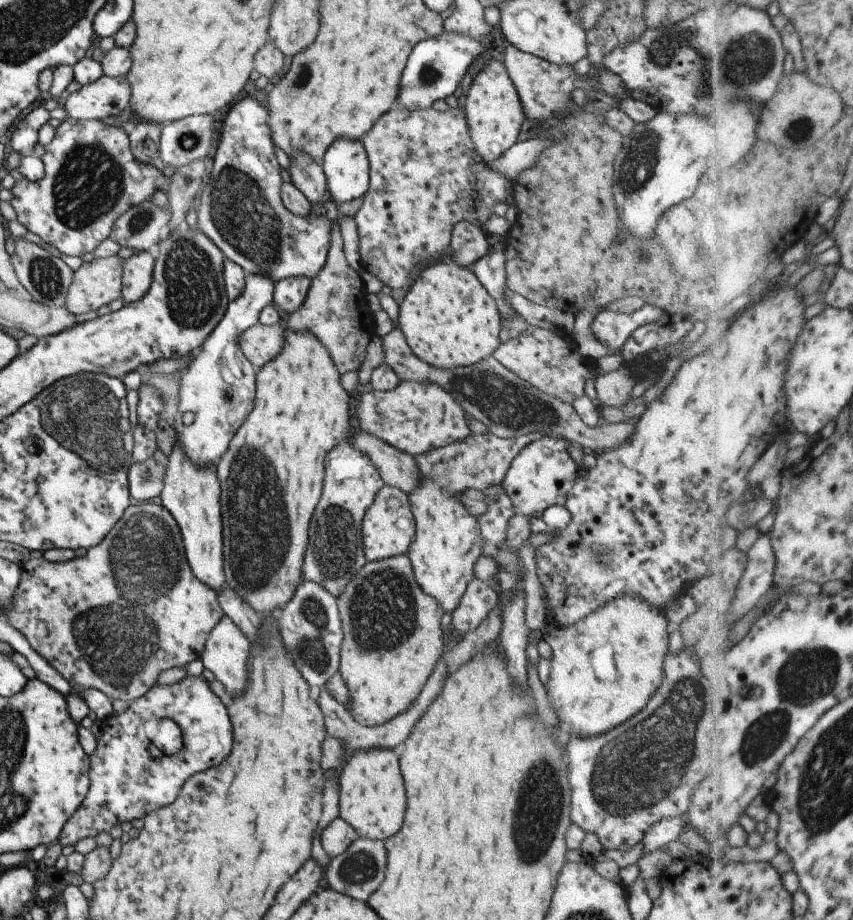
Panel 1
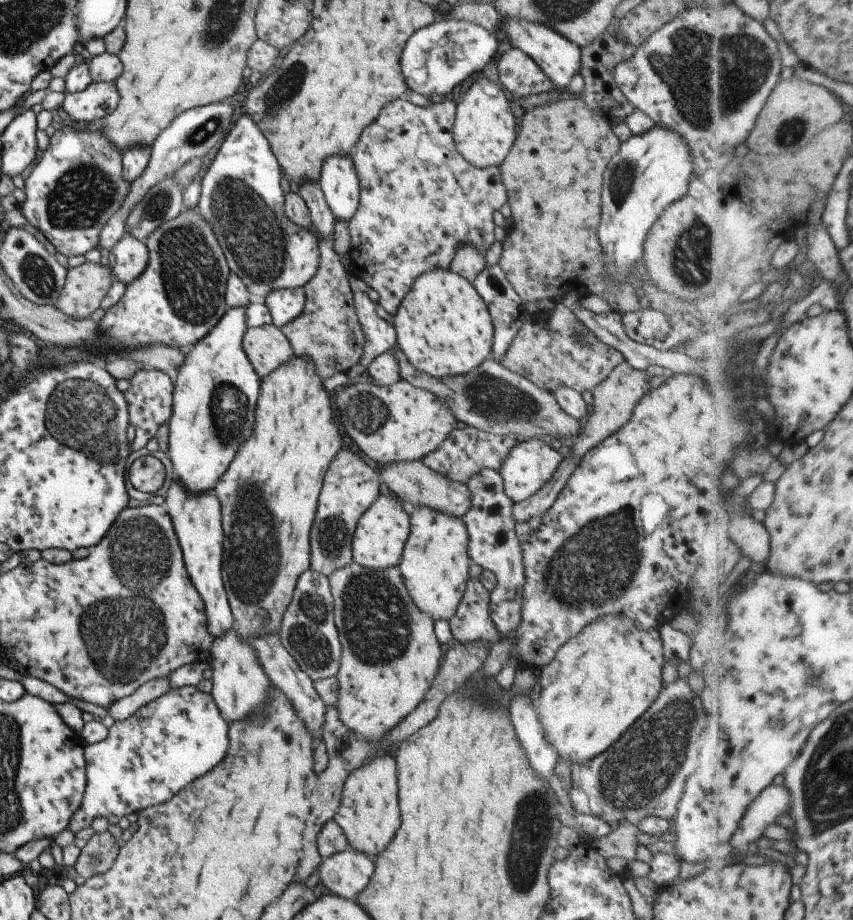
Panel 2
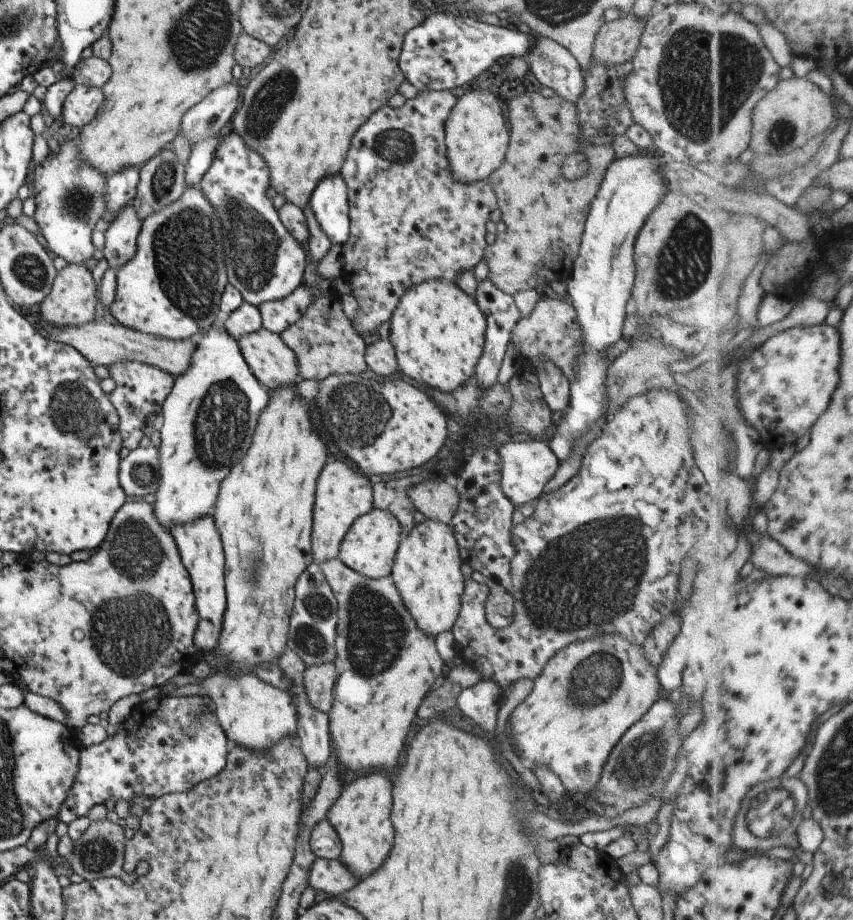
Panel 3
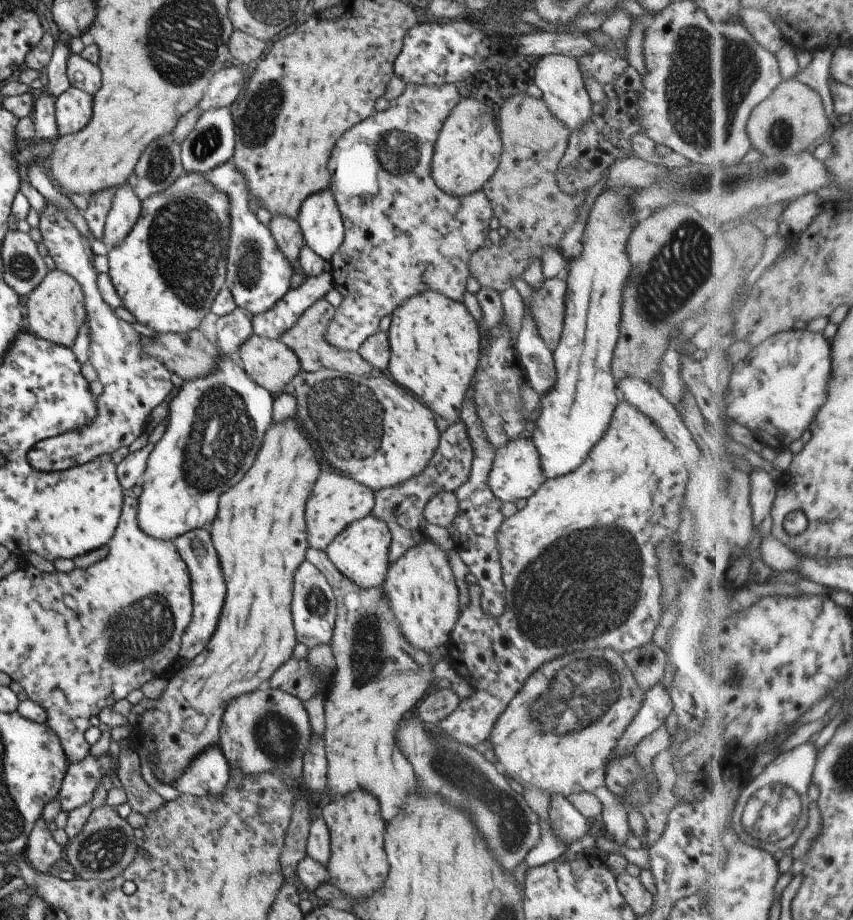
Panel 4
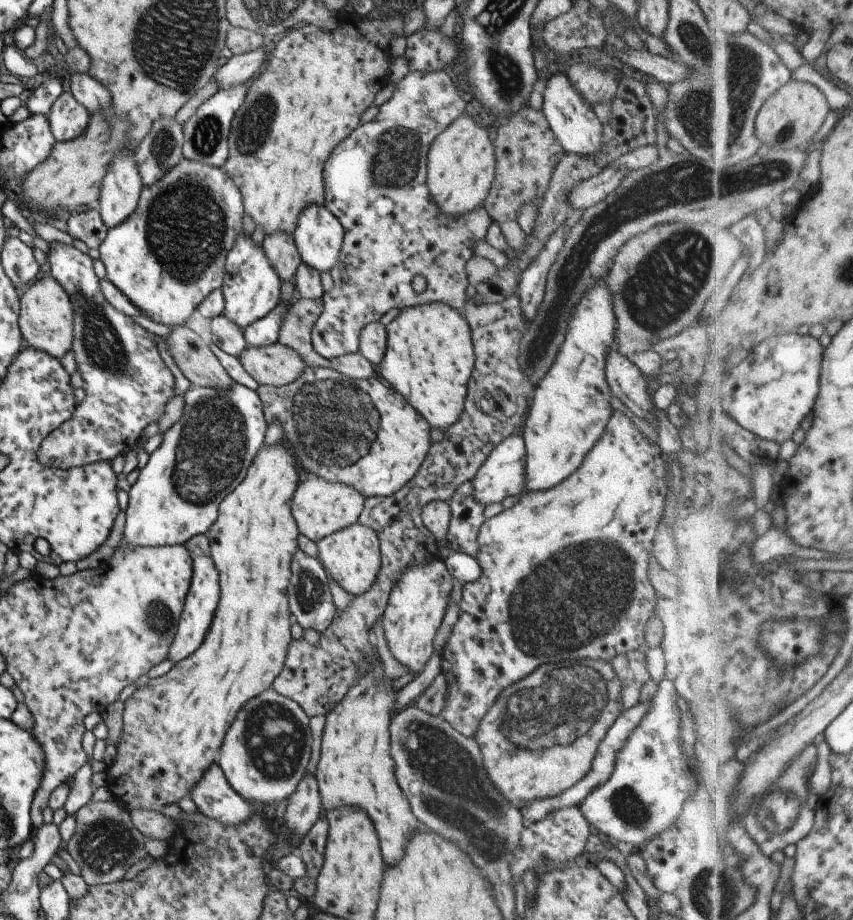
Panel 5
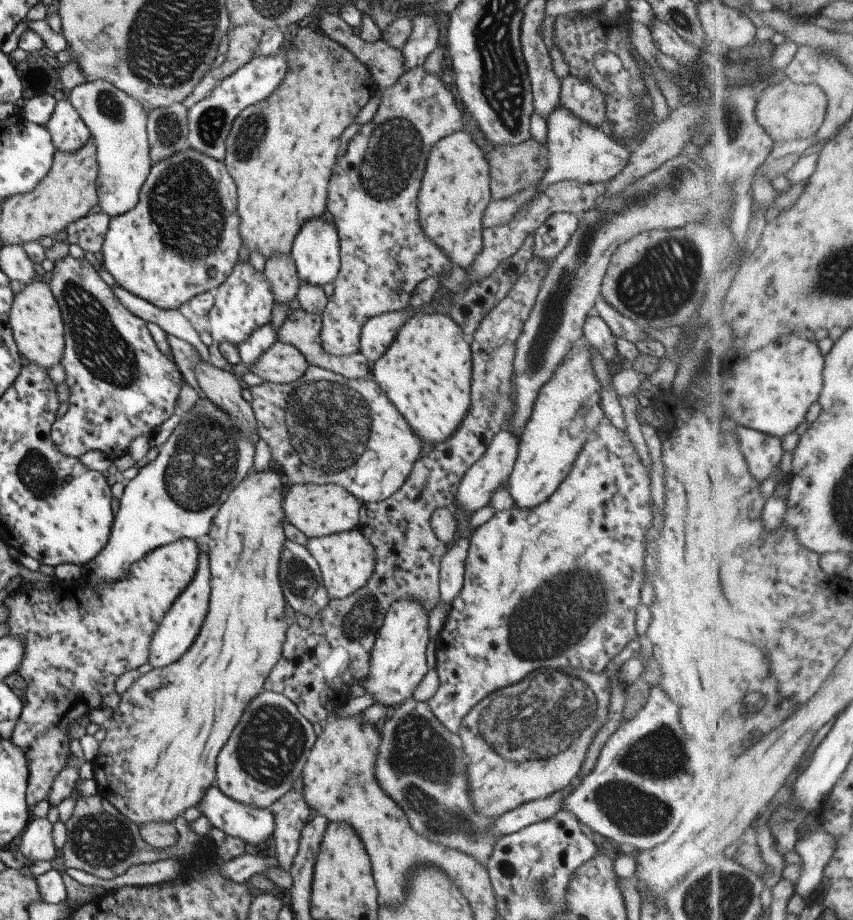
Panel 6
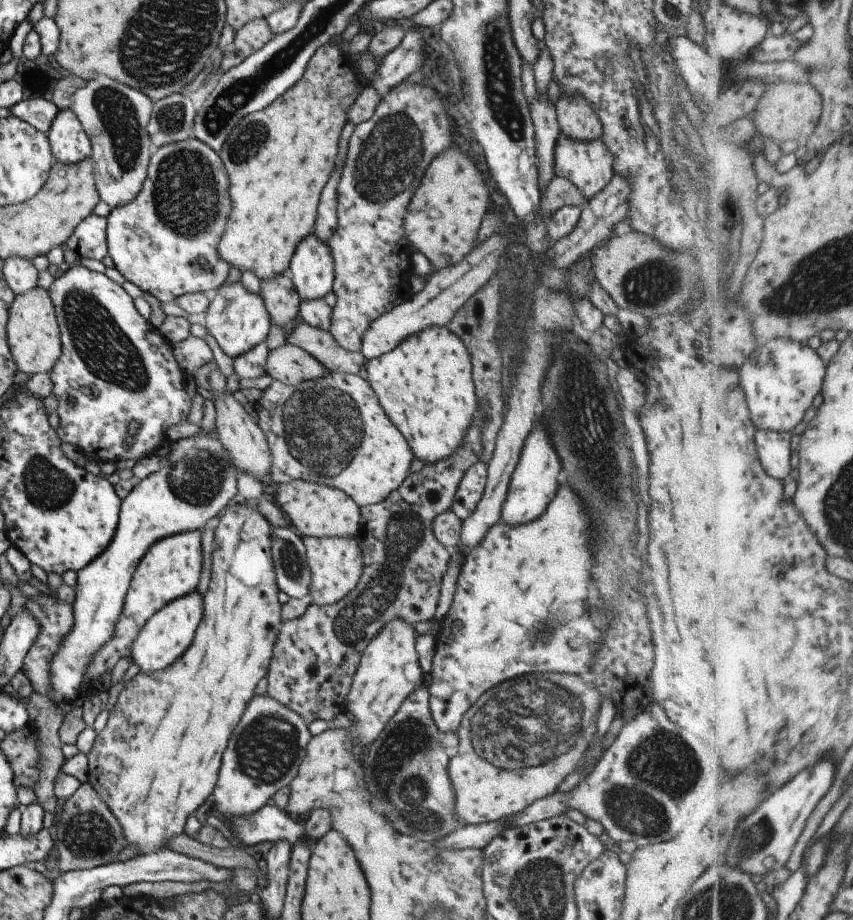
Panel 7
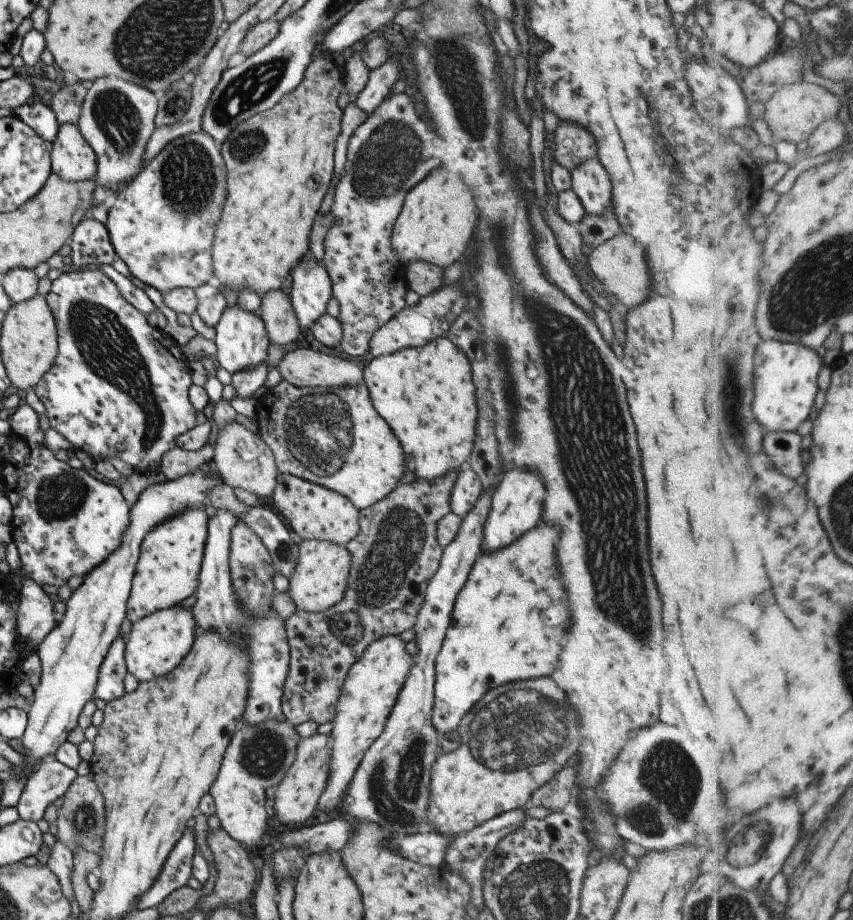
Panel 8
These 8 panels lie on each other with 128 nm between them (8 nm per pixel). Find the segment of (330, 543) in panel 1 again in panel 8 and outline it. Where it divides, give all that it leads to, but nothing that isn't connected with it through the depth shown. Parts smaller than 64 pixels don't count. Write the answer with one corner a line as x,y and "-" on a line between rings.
277,474
276,489
270,498
269,505
276,507
275,513
280,513
288,521
290,528
300,536
302,541
329,541
346,547
348,542
351,542
359,532
359,511
344,496
293,475

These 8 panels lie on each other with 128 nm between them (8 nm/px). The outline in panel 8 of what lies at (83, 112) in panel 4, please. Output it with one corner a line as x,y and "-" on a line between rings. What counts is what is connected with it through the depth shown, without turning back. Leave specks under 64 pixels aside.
77,124
60,125
56,141
49,146
51,170
62,181
95,182
96,156
79,132

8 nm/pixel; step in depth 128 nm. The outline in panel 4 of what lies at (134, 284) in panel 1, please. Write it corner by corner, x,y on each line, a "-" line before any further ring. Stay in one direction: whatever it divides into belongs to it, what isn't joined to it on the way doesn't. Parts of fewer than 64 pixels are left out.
122,183
115,188
102,240
108,249
123,242
129,234
140,217
141,202
130,184

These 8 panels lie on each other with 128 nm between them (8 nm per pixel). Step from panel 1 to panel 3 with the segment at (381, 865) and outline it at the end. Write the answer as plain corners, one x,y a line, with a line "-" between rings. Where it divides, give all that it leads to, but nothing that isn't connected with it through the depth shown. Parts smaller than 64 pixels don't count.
316,857
310,870
309,886
316,893
324,892
335,897
343,897
358,883
352,870
348,870
348,866
344,866
339,859
326,860

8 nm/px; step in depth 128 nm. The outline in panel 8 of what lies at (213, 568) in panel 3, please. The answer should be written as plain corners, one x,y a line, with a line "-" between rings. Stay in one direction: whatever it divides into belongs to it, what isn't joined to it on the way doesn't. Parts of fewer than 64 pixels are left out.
176,606
160,610
132,623
125,649
127,672
139,683
164,677
175,670
188,655
195,642
195,619
189,609

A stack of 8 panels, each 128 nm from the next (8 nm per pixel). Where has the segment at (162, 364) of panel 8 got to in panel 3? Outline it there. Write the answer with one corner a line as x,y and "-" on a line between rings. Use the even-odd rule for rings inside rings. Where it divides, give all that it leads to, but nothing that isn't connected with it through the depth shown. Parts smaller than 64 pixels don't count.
79,140
64,142
56,154
50,153
44,162
36,166
33,177
36,199
34,220
49,250
56,257
66,260
68,265
84,265
93,257
92,230
101,226
101,217
105,212
103,191
107,178
77,160
78,147
-
137,361
120,362
106,368
110,374
108,377
114,379
117,387
109,394
109,402
119,417
121,446
132,451
138,447
141,438
151,432
145,424
146,416
152,412
160,416
164,401
174,386
175,377
164,370

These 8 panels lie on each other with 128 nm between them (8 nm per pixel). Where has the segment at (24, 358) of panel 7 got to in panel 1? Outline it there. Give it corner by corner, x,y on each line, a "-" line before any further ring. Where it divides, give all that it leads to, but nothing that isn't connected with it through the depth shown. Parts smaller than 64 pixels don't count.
118,254
82,263
74,273
65,308
73,315
97,311
121,297
124,259

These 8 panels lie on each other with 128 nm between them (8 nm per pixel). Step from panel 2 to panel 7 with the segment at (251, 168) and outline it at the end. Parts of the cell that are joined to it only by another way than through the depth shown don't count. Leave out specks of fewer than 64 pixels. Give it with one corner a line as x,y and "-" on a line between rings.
240,280
232,283
224,282
214,290
205,319
205,327
210,336
214,336
218,346
233,359
258,346
260,342
265,342
270,332
270,314
266,310
262,296
247,291

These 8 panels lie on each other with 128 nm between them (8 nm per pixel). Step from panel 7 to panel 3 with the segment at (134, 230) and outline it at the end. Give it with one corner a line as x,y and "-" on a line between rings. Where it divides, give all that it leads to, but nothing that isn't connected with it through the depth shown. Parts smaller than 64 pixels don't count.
186,187
174,204
161,208
141,222
135,253
115,270
117,296
110,306
110,314
120,325
168,340
188,340
198,332
206,332
220,312
222,294
229,283
225,253
225,234
216,209
200,188

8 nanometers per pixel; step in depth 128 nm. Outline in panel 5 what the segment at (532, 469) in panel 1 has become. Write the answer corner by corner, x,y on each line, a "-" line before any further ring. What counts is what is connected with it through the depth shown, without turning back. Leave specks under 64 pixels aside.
512,434
502,440
489,454
486,462
476,471
472,479
474,496
482,504
502,502
508,496
521,496
526,492
526,446
520,434

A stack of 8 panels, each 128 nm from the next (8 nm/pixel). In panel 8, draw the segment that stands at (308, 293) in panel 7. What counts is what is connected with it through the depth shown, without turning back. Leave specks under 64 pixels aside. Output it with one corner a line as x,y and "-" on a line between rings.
308,252
308,254
303,257
303,260
292,270
290,275
292,276
293,282
289,300
296,314
300,332
305,334
308,330
311,330
311,327
327,312
327,304
329,300
333,298
332,284
323,266
323,262
317,262
311,252

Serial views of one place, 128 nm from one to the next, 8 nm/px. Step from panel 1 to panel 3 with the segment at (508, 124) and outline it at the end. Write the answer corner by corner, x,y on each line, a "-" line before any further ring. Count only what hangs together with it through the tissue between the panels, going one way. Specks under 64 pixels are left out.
472,90
458,98
444,125
446,154
452,178
470,184
484,180
500,168
510,142
510,130
496,96
490,90

